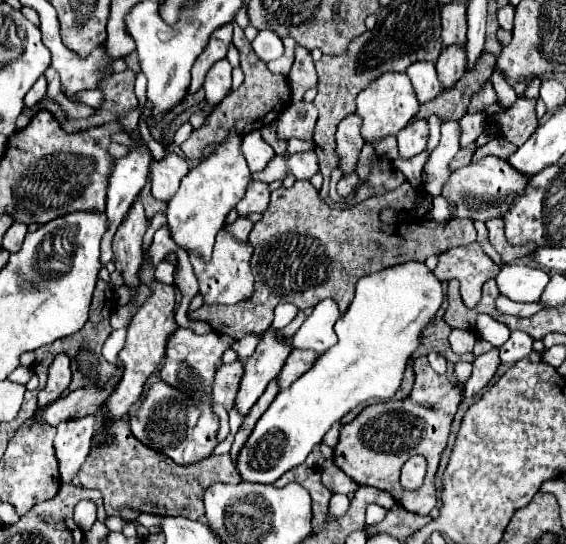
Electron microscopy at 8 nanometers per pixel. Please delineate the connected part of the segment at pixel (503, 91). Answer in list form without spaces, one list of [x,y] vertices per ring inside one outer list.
[[[497,67],[493,69],[493,75],[491,75],[491,85],[497,93],[497,105],[503,105],[503,107],[511,107],[517,99],[517,93],[513,91],[513,87],[505,81],[505,77],[497,71]]]

